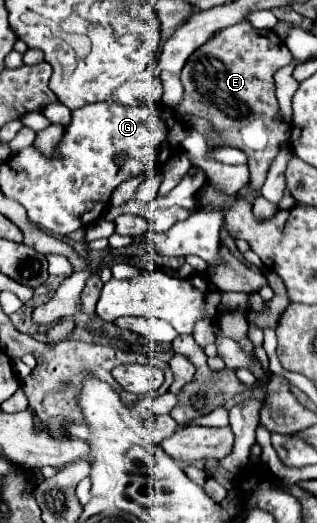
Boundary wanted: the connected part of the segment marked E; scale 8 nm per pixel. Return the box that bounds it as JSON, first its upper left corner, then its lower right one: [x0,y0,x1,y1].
[174,21,290,191]

